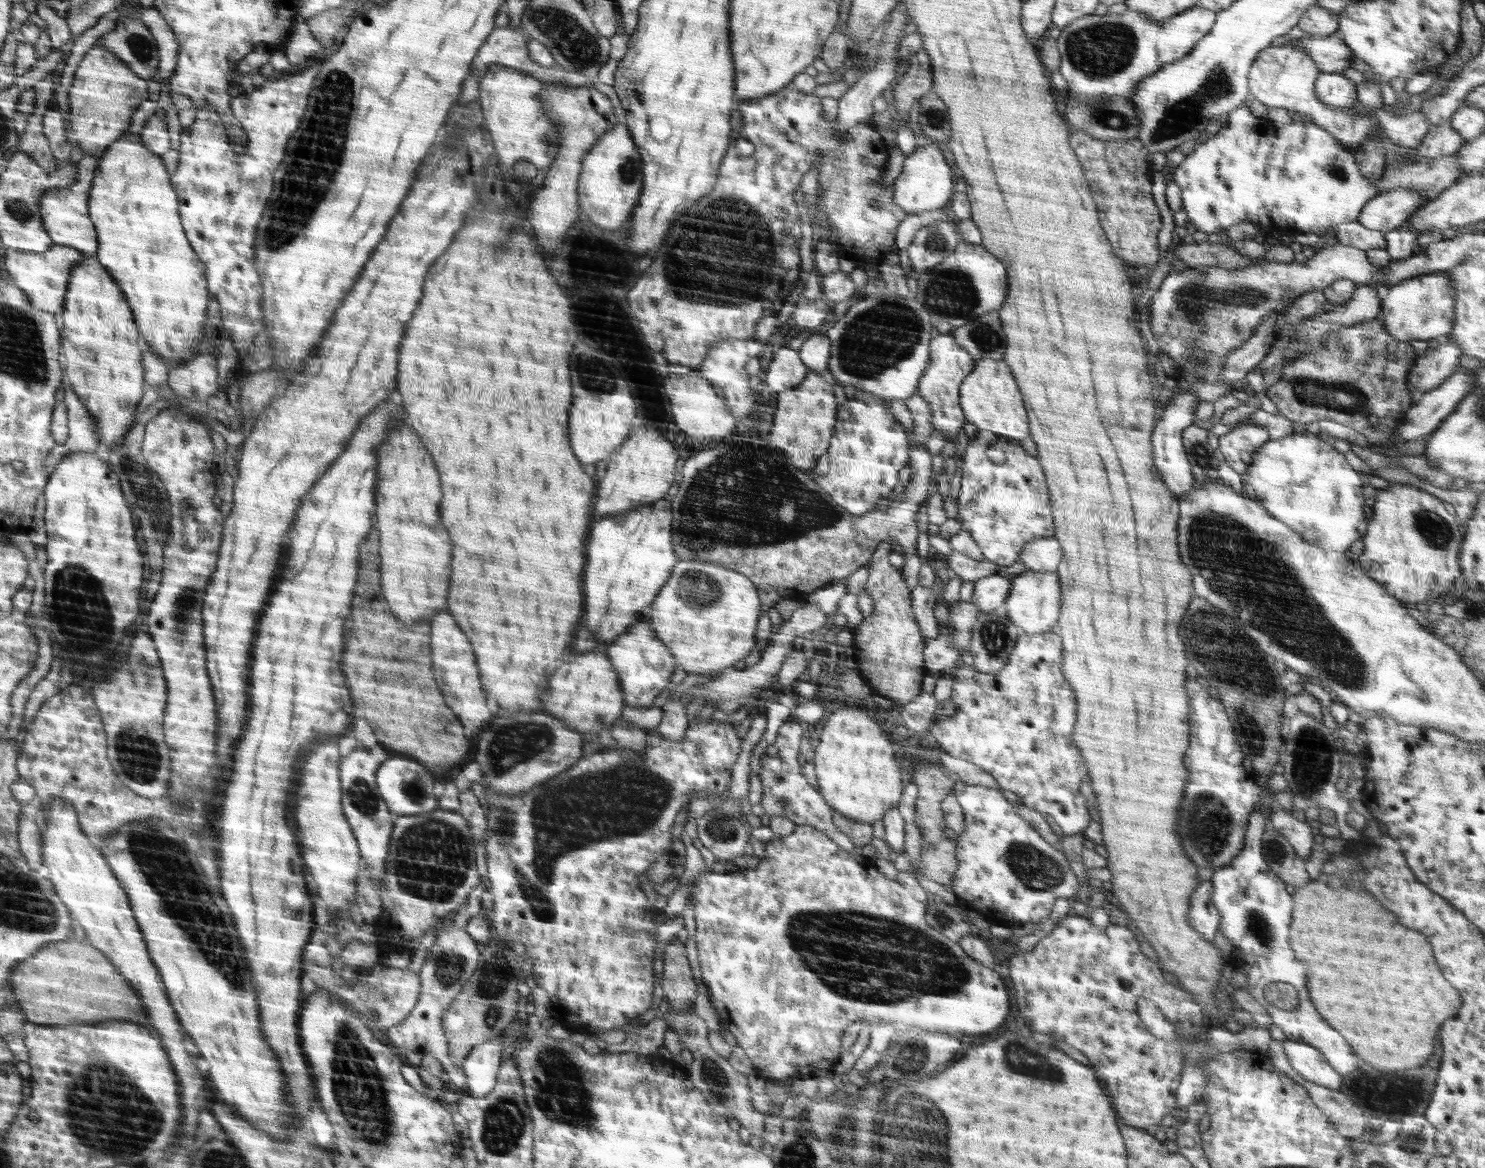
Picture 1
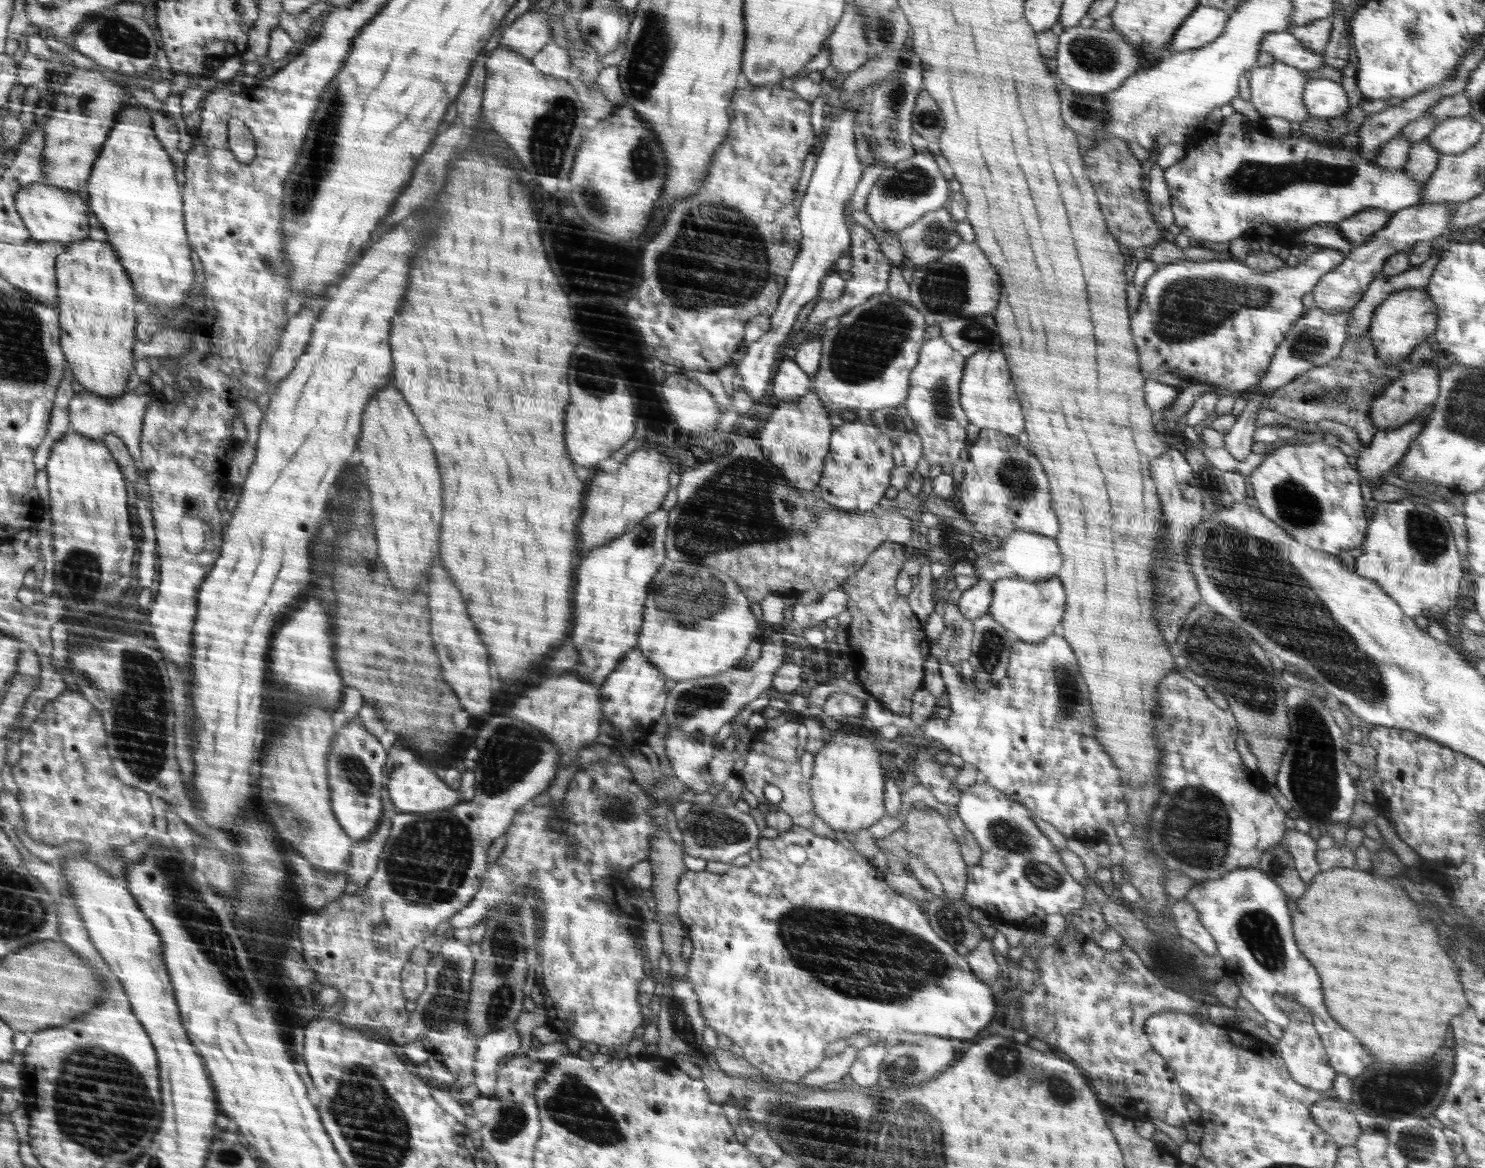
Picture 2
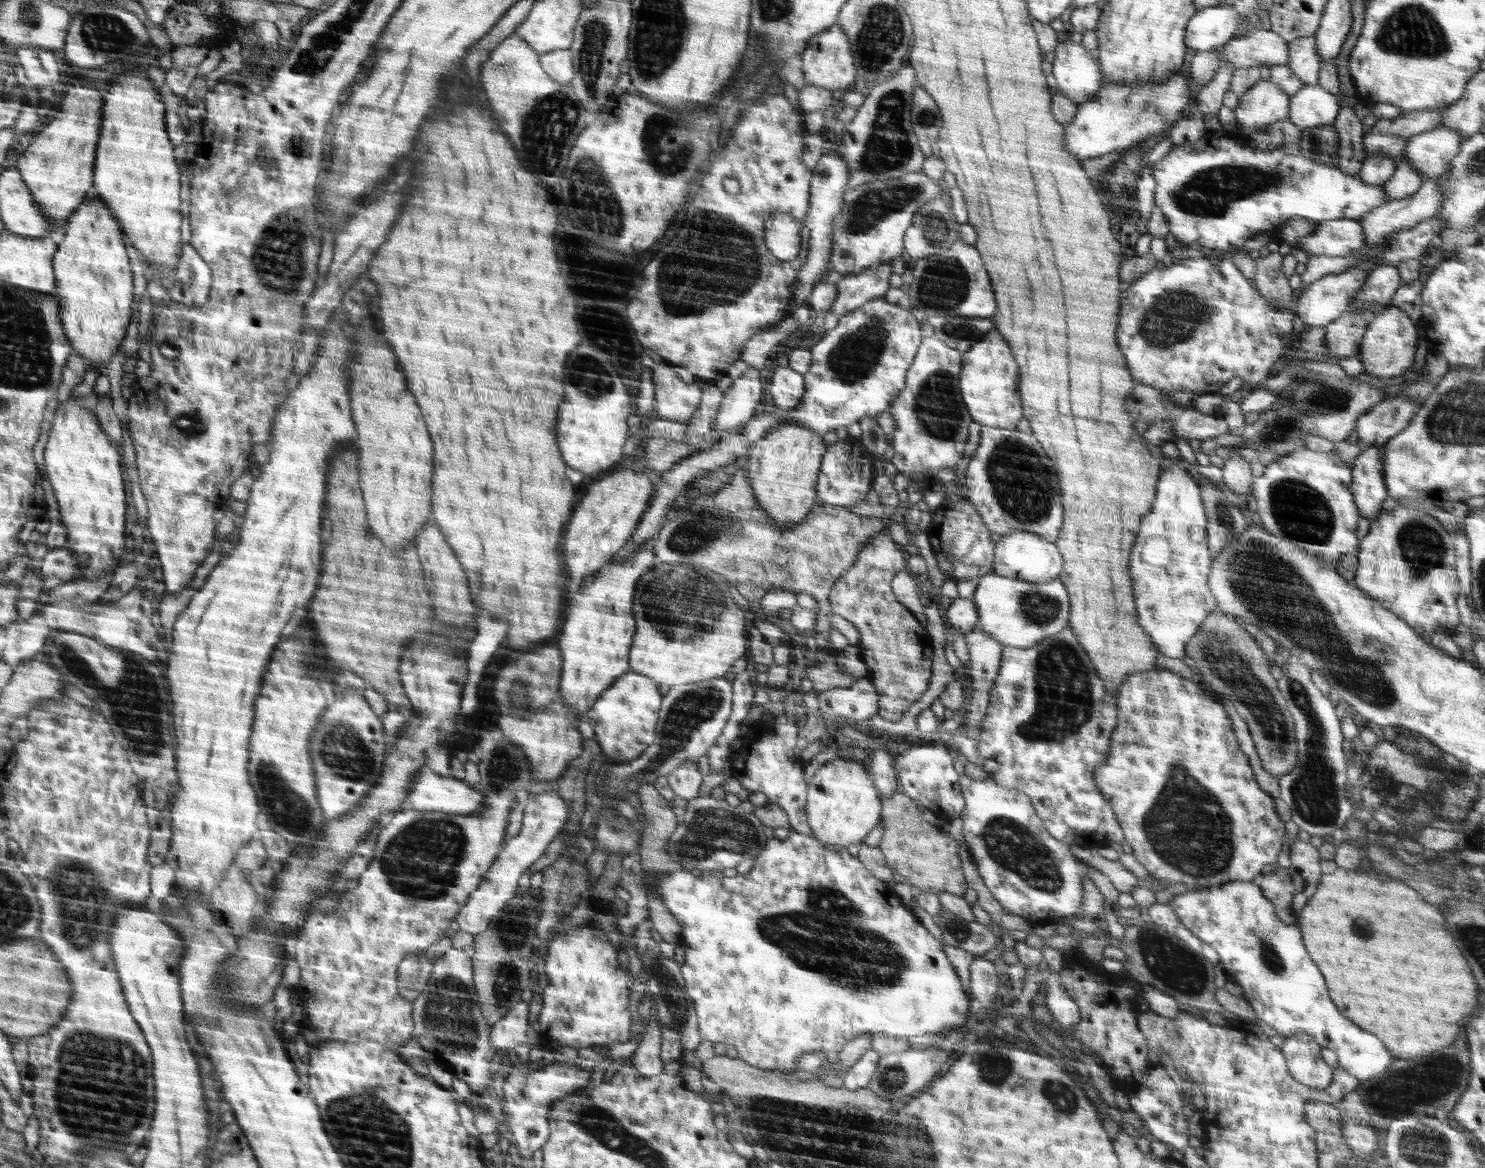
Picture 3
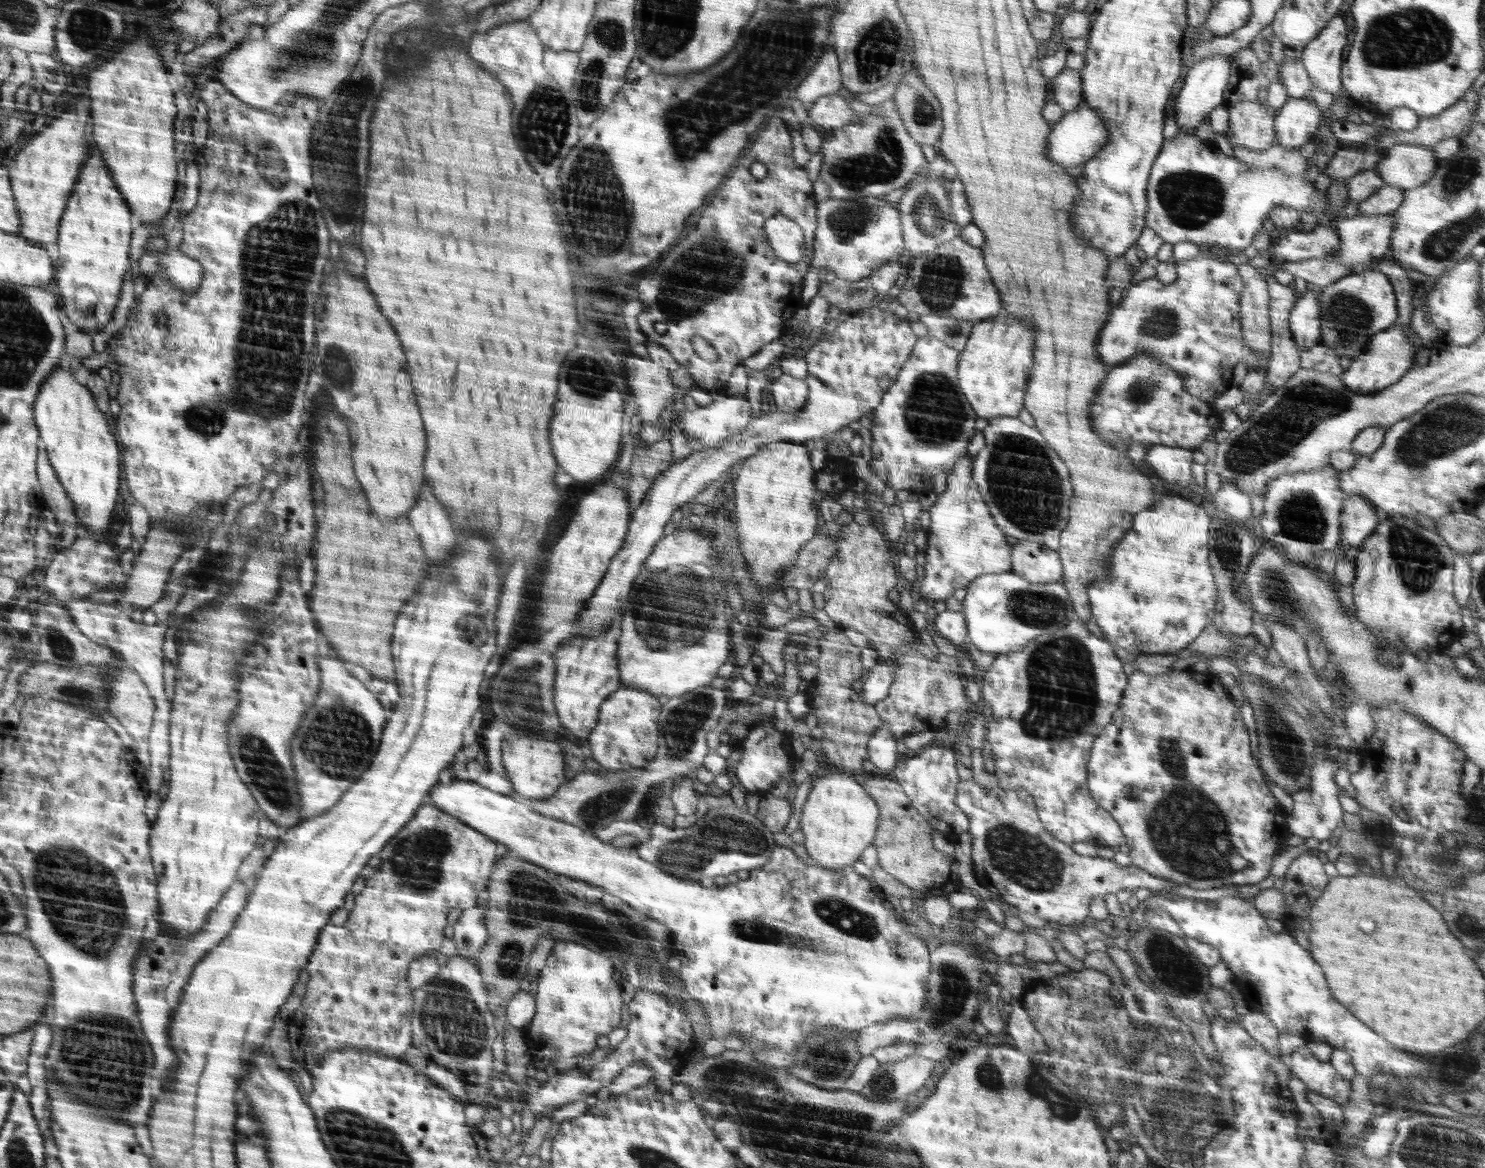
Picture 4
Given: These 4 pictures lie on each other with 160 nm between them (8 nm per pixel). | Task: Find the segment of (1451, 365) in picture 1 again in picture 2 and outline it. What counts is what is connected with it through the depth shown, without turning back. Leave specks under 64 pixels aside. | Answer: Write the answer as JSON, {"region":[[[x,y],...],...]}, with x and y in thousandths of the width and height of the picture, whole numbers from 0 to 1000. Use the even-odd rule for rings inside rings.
{"region":[[[959,310],[958,314],[948,313],[945,322],[933,331],[933,334],[924,345],[922,360],[928,368],[939,368],[948,363],[954,354],[960,353],[969,339],[970,317],[967,311]]]}

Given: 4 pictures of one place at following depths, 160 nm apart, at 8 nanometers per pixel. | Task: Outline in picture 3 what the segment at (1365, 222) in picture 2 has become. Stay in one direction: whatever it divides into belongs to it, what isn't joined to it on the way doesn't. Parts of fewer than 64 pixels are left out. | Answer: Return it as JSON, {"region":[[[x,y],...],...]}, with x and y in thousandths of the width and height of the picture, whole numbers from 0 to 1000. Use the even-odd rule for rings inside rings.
{"region":[[[902,187],[890,189],[885,199],[877,202],[872,211],[878,214],[881,219],[905,220],[919,210],[918,195],[914,188]]]}

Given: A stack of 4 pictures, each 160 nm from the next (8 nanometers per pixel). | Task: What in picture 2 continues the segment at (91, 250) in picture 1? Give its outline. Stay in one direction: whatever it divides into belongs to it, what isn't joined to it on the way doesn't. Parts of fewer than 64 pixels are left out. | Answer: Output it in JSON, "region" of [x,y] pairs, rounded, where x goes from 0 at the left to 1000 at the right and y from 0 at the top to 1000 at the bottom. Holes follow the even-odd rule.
{"region":[[[24,157],[17,159],[11,166],[11,177],[15,187],[17,187],[22,205],[46,209],[61,202],[61,193],[59,192],[58,174],[51,164],[42,163],[40,159],[32,157]]]}

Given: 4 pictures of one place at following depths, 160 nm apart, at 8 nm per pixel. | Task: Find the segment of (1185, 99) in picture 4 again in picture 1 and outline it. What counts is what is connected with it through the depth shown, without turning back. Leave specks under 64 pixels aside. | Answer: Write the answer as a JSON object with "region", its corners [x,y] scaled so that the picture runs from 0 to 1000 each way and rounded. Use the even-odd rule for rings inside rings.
{"region":[[[899,28],[893,32],[876,32],[871,38],[873,43],[877,43],[888,57],[889,63],[903,63],[910,57],[912,45]]]}

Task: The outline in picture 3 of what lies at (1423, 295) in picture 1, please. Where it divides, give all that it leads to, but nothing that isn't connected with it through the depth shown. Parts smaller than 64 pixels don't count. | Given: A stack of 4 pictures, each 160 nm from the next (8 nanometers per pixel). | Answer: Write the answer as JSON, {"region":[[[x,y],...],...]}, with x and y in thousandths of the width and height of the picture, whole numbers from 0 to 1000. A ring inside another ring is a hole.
{"region":[[[937,260],[925,269],[923,273],[914,302],[919,319],[931,324],[947,323],[953,309],[957,281],[945,266]]]}

